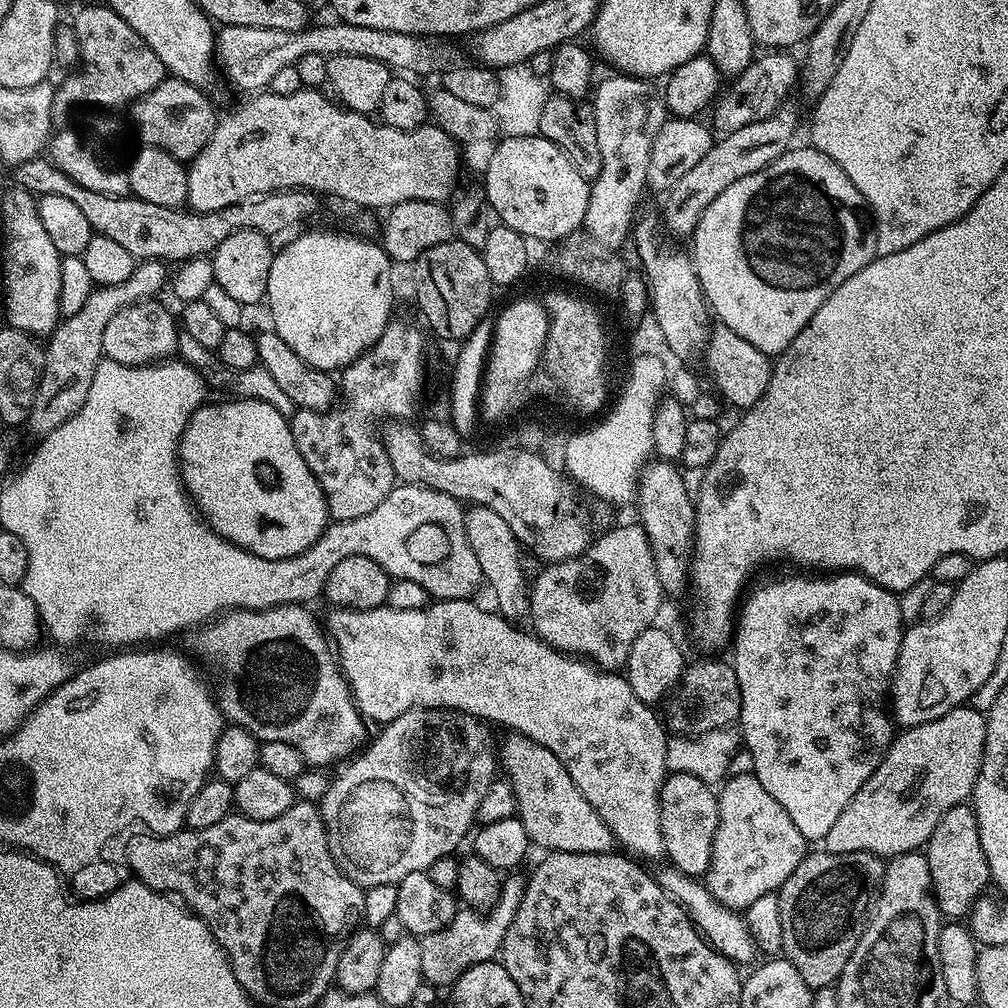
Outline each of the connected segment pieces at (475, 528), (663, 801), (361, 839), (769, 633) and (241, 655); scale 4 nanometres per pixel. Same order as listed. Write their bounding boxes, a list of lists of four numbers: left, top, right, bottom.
[[464,505,530,622],[660,774,718,877],[318,708,498,890],[730,572,906,842],[195,604,366,766]]

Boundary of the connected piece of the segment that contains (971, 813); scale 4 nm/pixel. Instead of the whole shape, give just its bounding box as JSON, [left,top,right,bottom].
[926,803,990,917]

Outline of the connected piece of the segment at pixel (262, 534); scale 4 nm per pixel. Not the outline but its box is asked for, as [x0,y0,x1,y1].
[179,399,330,560]

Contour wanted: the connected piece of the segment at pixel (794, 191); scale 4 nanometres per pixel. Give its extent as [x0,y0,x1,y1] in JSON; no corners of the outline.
[690,146,877,358]

